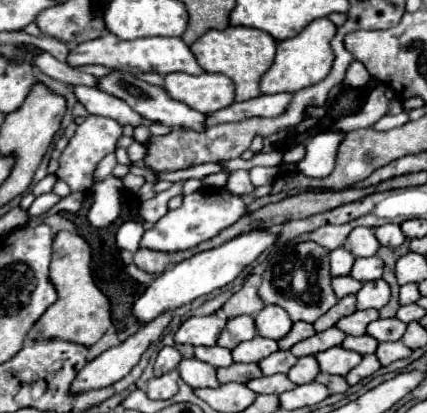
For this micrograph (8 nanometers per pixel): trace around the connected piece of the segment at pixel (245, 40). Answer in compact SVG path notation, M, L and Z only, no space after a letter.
M227 27L223 31L211 29L203 33L193 45L191 51L197 57L199 65L207 73L223 73L235 83L235 101L247 101L259 97L259 79L271 67L275 57L275 41L271 35L251 27Z

